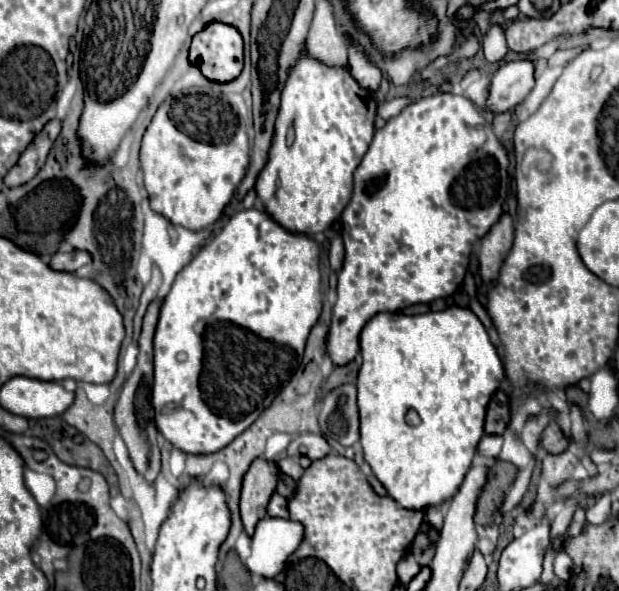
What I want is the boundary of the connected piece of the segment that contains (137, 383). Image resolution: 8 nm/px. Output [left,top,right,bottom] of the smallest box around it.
[114,300,160,480]

